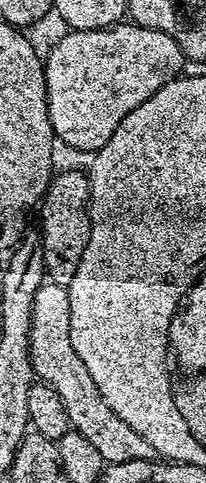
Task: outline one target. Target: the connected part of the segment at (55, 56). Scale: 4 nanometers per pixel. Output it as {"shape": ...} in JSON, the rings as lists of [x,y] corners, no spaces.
{"shape":[[[117,23],[111,25],[108,29],[77,29],[70,31],[62,39],[62,43],[58,43],[58,47],[54,47],[46,55],[46,60],[44,61],[44,78],[48,88],[48,114],[50,115],[55,140],[59,144],[61,141],[62,144],[69,145],[72,149],[77,149],[80,153],[95,154],[97,149],[107,143],[110,135],[114,135],[114,131],[118,131],[118,123],[122,123],[122,119],[126,119],[126,115],[130,115],[130,111],[134,111],[134,107],[142,107],[142,103],[146,103],[146,99],[150,99],[150,95],[154,95],[166,83],[170,83],[181,76],[183,69],[180,68],[183,65],[186,65],[186,58],[180,44],[174,39],[170,39],[170,35],[166,35],[162,31],[147,29],[135,23]]]}

